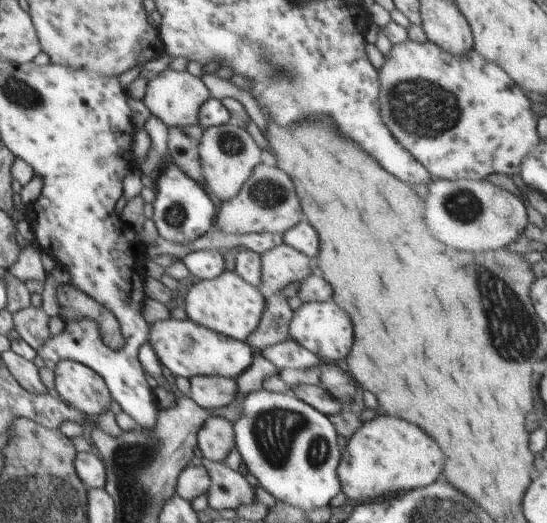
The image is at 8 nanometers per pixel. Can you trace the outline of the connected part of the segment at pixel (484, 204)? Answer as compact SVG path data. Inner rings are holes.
M459 179L457 182L437 180L429 184L425 216L431 232L445 244L469 252L495 251L507 247L523 234L528 223L527 211L530 209L526 202L527 196L523 197L522 199L521 195L498 187L487 179Z

